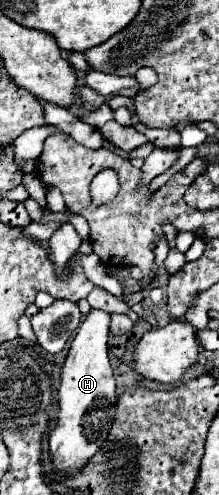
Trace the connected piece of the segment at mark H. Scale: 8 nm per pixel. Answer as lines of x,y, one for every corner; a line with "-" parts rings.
90,311
80,323
62,367
62,377
58,387
60,411
58,411
56,427
52,429
48,439
54,469
60,473
74,473
80,467
84,467
108,437
108,431
114,421
112,417
96,417
100,409
106,411
116,405
116,381
112,375
108,349
106,349
108,327
110,327
108,313

